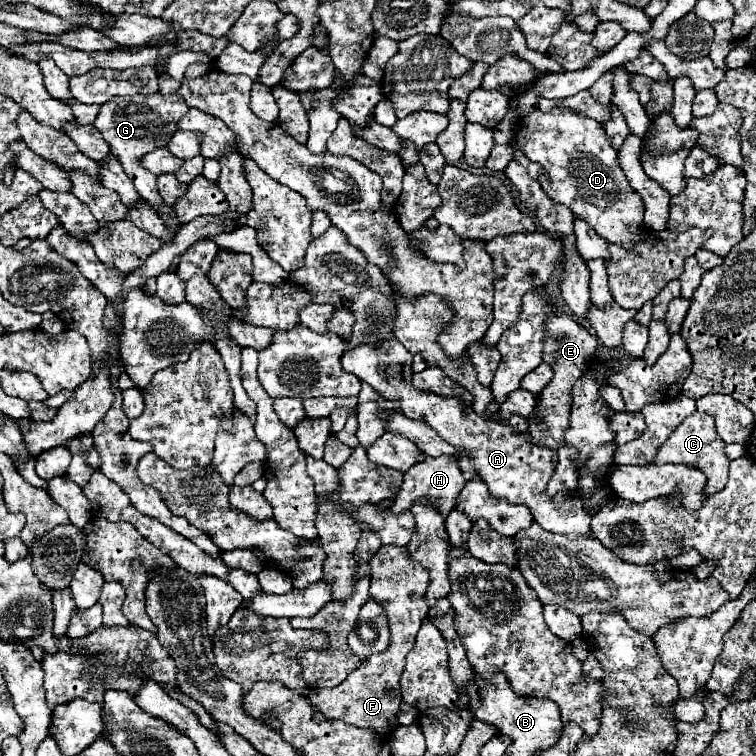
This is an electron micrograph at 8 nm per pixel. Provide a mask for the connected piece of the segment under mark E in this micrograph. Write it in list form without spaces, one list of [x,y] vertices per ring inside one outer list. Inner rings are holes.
[[[556,313],[554,317],[550,317],[550,325],[546,325],[546,329],[550,329],[550,337],[546,337],[546,345],[544,345],[544,363],[552,365],[554,369],[554,377],[550,381],[550,385],[546,385],[546,389],[540,393],[540,401],[538,401],[538,411],[544,413],[544,421],[542,423],[530,423],[530,437],[532,443],[538,447],[548,447],[554,453],[554,463],[558,463],[558,449],[564,445],[564,431],[568,429],[568,415],[570,415],[570,393],[574,383],[582,377],[582,373],[592,365],[592,355],[598,347],[596,337],[590,335],[588,329],[584,329],[582,325],[578,325],[576,321],[572,321],[572,317],[568,313]]]

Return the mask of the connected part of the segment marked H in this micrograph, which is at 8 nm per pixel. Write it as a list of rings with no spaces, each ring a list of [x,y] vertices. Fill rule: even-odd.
[[[426,455],[420,463],[412,465],[406,473],[404,473],[404,483],[400,493],[394,497],[394,513],[402,513],[406,509],[412,507],[414,501],[432,501],[434,505],[438,505],[440,513],[444,517],[448,517],[450,509],[454,509],[454,497],[458,497],[458,493],[462,491],[464,485],[464,477],[462,471],[458,467],[458,459],[454,455],[440,455],[440,457],[430,457]]]

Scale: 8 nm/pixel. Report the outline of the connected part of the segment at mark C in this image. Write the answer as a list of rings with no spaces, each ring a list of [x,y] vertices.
[[[692,413],[690,417],[686,417],[686,421],[682,421],[680,427],[676,427],[672,431],[672,435],[666,439],[666,443],[658,449],[654,463],[662,465],[662,463],[682,463],[682,465],[692,465],[696,469],[700,469],[706,475],[706,483],[702,489],[704,497],[712,497],[716,493],[720,493],[726,487],[728,481],[728,463],[730,459],[724,453],[726,443],[718,437],[716,427],[714,427],[714,415],[710,413]]]

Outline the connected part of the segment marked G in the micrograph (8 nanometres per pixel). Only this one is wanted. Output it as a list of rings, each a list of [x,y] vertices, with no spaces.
[[[132,95],[132,97],[114,97],[108,103],[104,103],[100,107],[100,113],[94,121],[94,127],[102,133],[102,139],[110,145],[110,153],[114,153],[120,161],[122,167],[126,169],[126,173],[130,173],[130,179],[136,185],[136,191],[150,203],[152,209],[160,211],[162,197],[156,189],[156,175],[146,173],[146,169],[142,169],[138,165],[138,157],[142,157],[142,153],[148,153],[150,149],[156,147],[166,147],[166,141],[170,141],[170,133],[178,131],[178,117],[182,117],[182,113],[186,113],[186,103],[178,97],[178,95]]]

